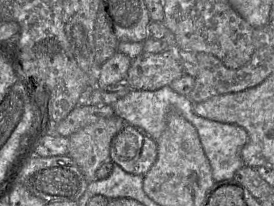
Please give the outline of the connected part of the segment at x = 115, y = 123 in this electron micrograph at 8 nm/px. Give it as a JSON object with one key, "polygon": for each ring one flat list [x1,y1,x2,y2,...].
{"polygon":[[114,115,87,125,68,137,67,155,75,161,88,184,97,180,99,167,111,161,111,141,126,125,123,119]]}

